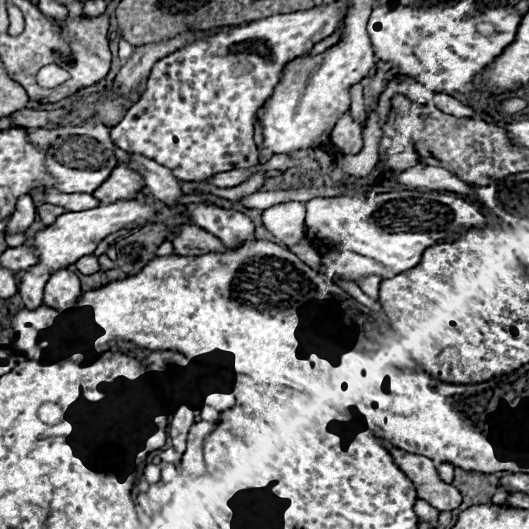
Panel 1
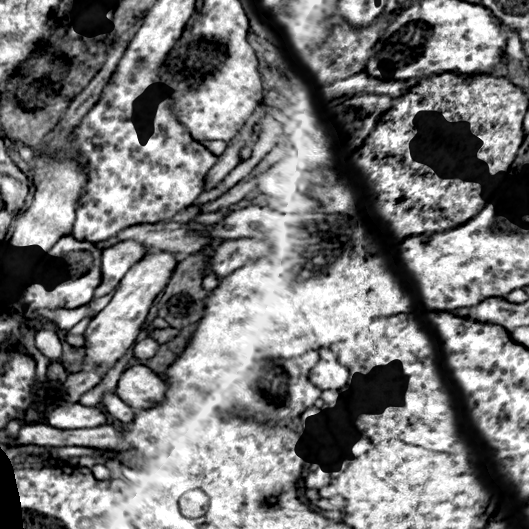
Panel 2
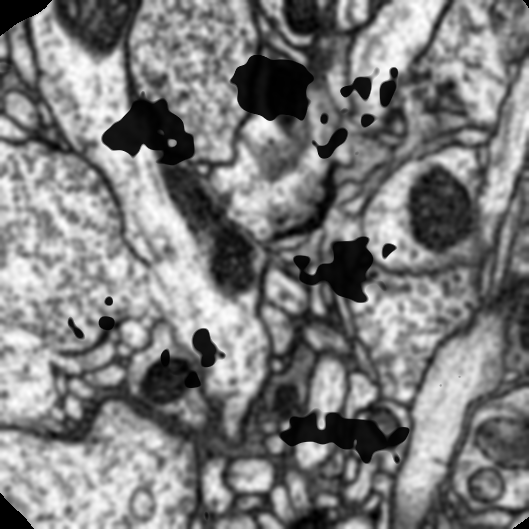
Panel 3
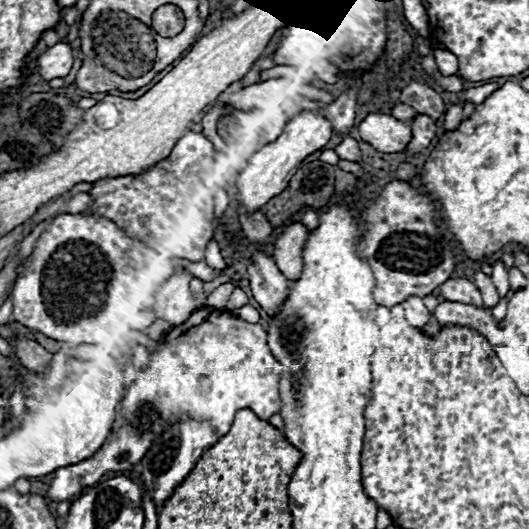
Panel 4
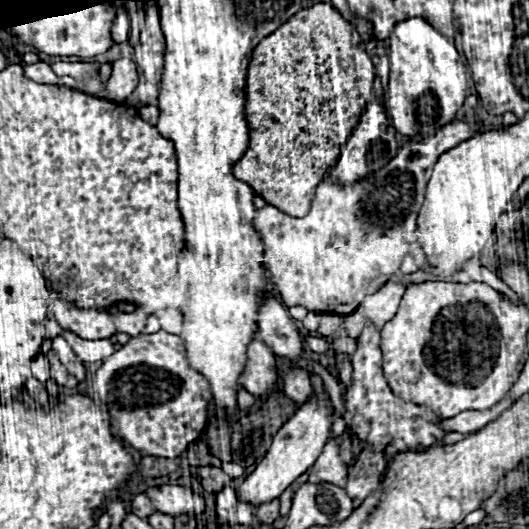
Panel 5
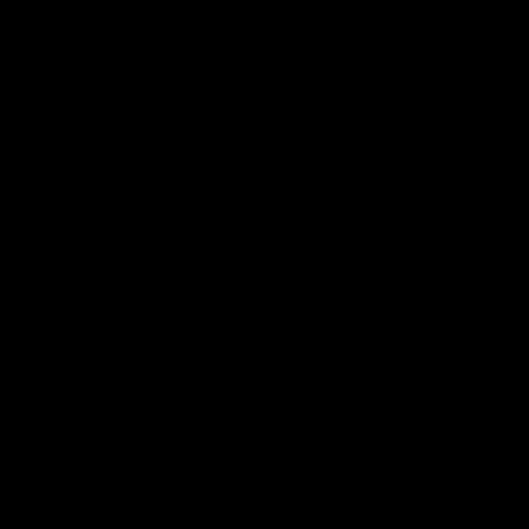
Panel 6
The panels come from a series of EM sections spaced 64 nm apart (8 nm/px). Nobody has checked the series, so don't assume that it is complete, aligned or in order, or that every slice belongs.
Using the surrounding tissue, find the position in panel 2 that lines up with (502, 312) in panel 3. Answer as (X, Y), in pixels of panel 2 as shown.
(73, 100)

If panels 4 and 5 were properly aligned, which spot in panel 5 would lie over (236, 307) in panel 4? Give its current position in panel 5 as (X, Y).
(314, 314)

